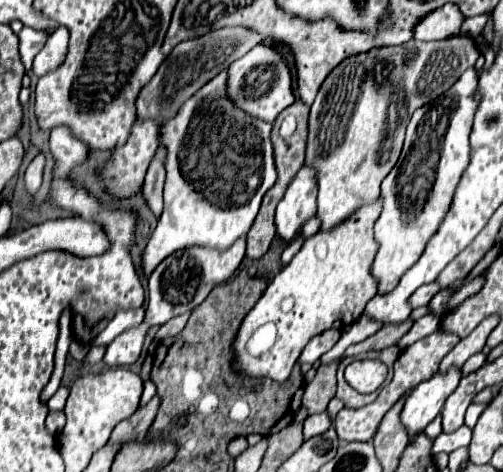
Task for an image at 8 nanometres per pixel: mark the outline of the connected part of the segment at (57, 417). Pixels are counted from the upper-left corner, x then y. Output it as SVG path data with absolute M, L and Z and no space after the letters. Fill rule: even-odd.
M49 411L46 420L45 425L47 430L53 435L57 436L64 427L66 422L66 417L64 414L64 411Z

